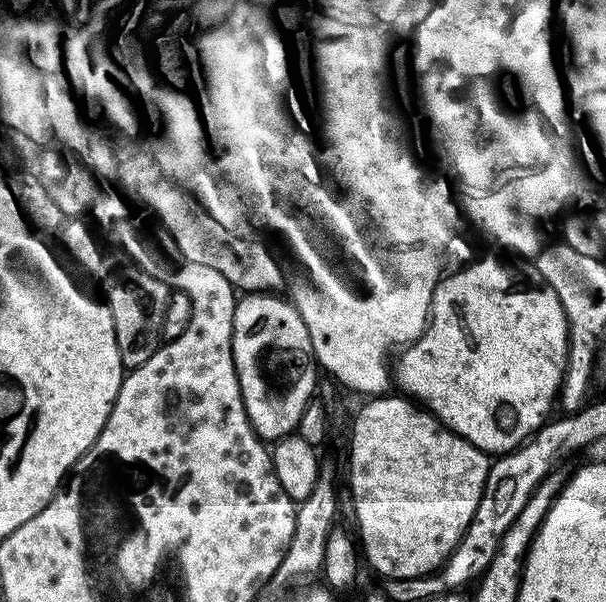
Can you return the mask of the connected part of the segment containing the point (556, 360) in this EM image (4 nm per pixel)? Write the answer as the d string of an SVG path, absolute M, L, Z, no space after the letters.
M486 257L477 258L461 267L459 271L453 271L436 286L432 294L432 307L428 311L428 326L416 342L408 344L399 352L400 360L396 363L396 383L405 396L411 397L417 404L427 408L452 434L459 435L471 447L477 447L489 456L499 457L519 447L537 429L544 426L549 418L548 410L551 409L552 403L554 407L557 402L568 362L568 321L558 294L544 283L542 276L535 269L523 271L520 267L511 267L508 263L484 258Z

